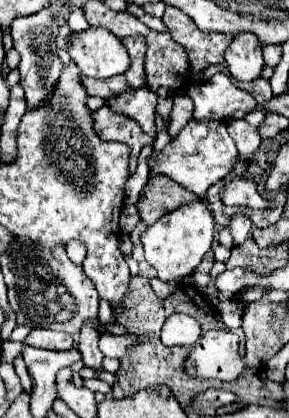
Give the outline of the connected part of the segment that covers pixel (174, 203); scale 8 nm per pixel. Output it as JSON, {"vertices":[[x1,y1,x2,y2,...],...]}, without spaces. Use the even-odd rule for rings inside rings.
{"vertices":[[154,176,146,186,146,194,138,204,138,212,140,212,140,218,148,226,152,226,158,218,162,218,162,214,168,214,186,202,200,202,200,200,202,198,198,198,196,194,190,194,186,188,178,186,170,178]]}

